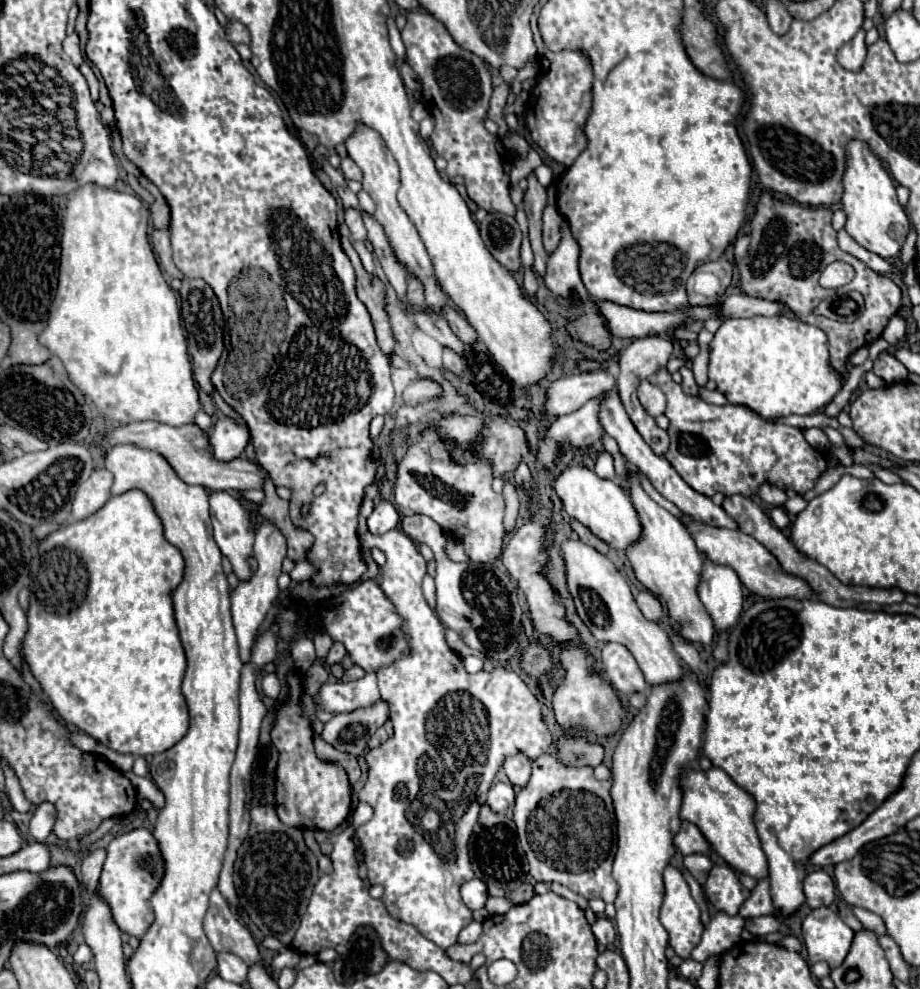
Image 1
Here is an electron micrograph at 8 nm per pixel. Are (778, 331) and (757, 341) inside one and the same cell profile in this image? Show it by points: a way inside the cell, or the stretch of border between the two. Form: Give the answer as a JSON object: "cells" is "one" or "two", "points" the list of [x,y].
{"cells":"one","points":[[776,340]]}

